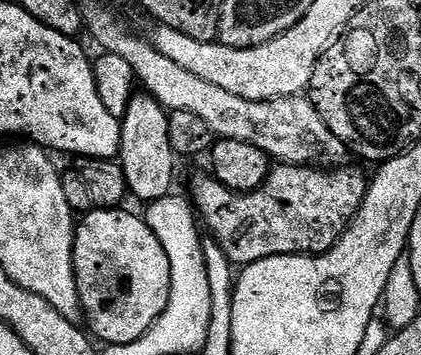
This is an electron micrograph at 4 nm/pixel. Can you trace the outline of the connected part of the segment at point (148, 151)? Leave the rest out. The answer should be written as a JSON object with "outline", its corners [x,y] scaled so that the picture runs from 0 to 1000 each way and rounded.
{"outline":[[[347,262],[314,265],[302,313],[292,321],[287,355],[287,414],[280,451],[297,476],[302,535],[323,549],[340,577],[409,546],[416,515],[416,423],[401,408],[399,315],[378,287]]]}

